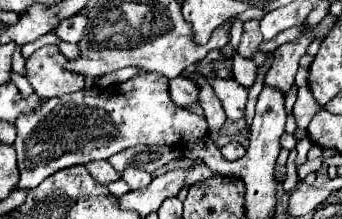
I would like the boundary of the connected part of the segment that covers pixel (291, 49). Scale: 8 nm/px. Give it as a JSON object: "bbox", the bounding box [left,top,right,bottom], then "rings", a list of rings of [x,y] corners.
{"bbox":[264,36,310,92],"rings":[[[298,36],[294,44],[282,44],[282,48],[274,52],[274,62],[264,78],[264,84],[278,88],[282,92],[288,92],[288,88],[294,84],[298,62],[306,54],[308,46],[310,46],[310,40],[306,40],[306,36]]]}

